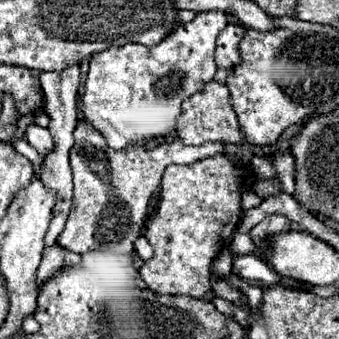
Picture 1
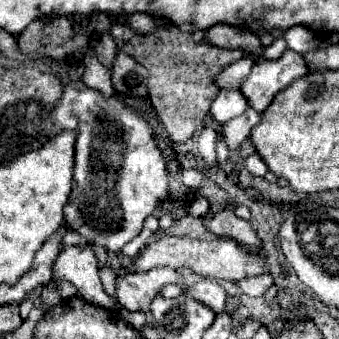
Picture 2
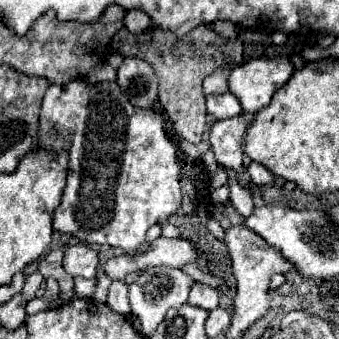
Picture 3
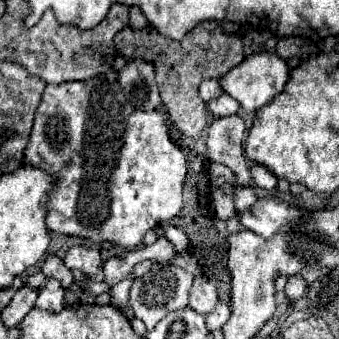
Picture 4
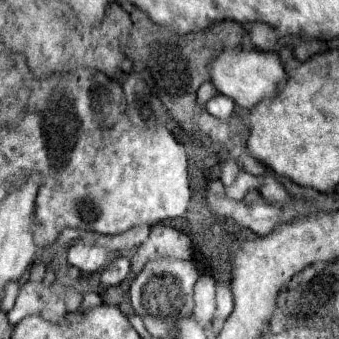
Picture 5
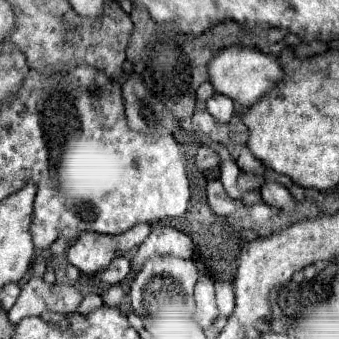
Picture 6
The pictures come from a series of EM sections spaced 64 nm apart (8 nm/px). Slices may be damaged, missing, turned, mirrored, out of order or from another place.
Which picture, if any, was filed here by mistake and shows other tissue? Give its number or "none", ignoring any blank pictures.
1

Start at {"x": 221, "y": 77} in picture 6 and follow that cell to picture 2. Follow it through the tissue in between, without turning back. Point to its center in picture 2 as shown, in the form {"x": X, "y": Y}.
{"x": 268, "y": 77}

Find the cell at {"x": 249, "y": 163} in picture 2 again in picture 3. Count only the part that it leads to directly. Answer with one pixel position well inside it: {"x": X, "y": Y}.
{"x": 261, "y": 177}

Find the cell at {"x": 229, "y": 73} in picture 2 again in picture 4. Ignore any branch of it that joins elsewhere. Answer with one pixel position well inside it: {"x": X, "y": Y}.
{"x": 210, "y": 89}

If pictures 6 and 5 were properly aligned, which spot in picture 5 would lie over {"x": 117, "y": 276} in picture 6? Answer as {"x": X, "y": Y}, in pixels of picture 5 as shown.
{"x": 117, "y": 276}

